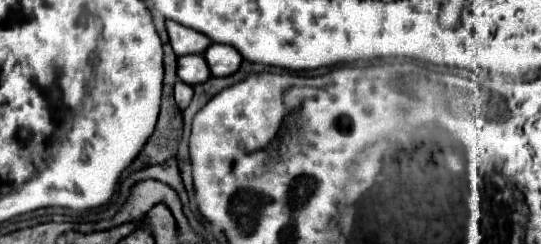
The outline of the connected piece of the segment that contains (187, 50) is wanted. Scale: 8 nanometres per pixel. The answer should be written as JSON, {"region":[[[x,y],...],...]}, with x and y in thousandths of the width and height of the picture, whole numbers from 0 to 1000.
{"region":[[[307,86],[307,127],[314,143],[314,184],[329,234],[351,225],[351,217],[377,217],[381,193],[392,176],[384,143],[359,127],[351,111],[340,111],[325,86]]]}

